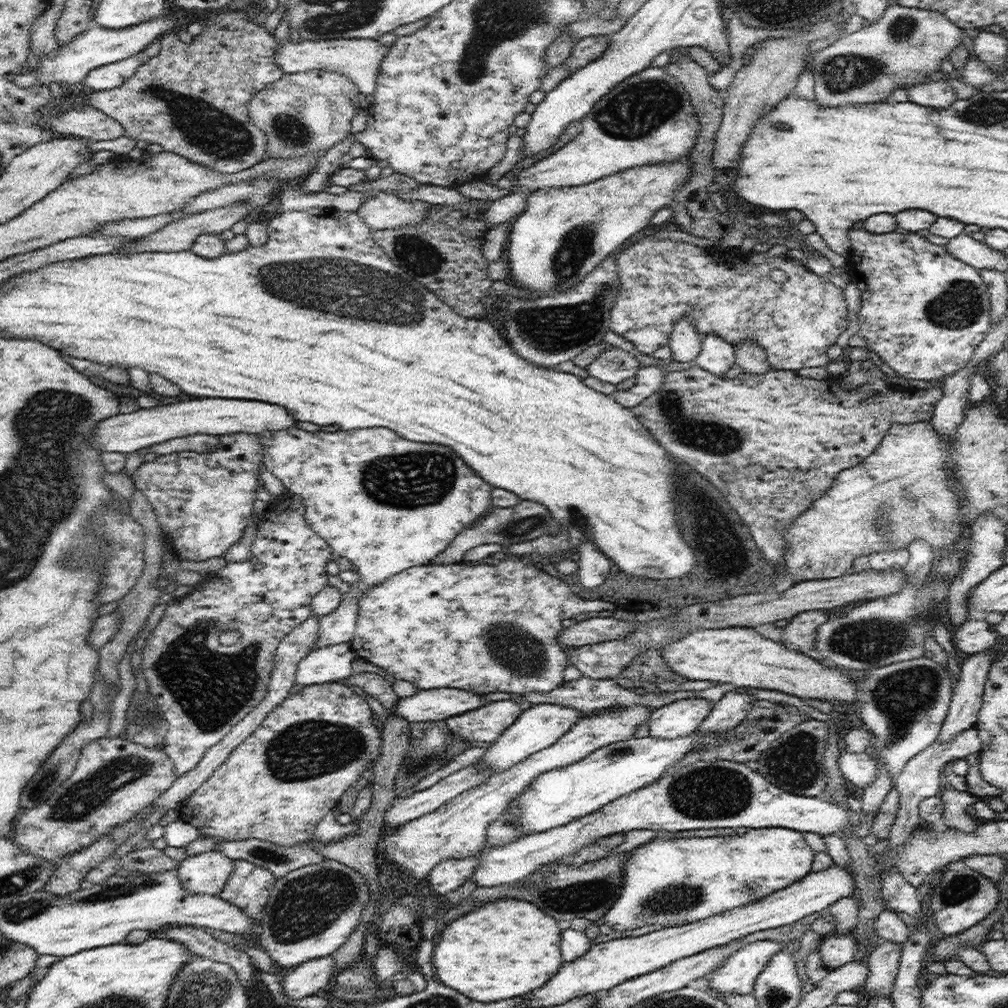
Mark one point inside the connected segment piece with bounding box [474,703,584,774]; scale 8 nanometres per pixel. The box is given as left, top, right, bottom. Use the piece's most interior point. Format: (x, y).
(538, 727)

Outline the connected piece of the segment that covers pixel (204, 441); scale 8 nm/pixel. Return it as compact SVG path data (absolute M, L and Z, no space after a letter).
M194 434L190 436L183 436L182 438L173 438L166 442L154 444L149 448L141 448L136 450L138 456L144 456L146 452L155 452L156 455L168 455L182 451L192 452L210 452L216 448L219 443L219 435L211 434Z

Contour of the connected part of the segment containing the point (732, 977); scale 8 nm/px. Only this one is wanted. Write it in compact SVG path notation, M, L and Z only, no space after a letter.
M758 940L730 954L715 972L709 975L710 992L722 1000L721 994L750 995L758 976L776 953L786 948L785 943Z

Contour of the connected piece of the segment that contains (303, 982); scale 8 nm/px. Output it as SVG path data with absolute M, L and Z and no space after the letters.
M332 955L326 958L314 959L294 968L288 976L281 979L284 994L288 1001L296 1001L305 996L315 995L318 990L332 985L332 973L334 973L334 958Z

